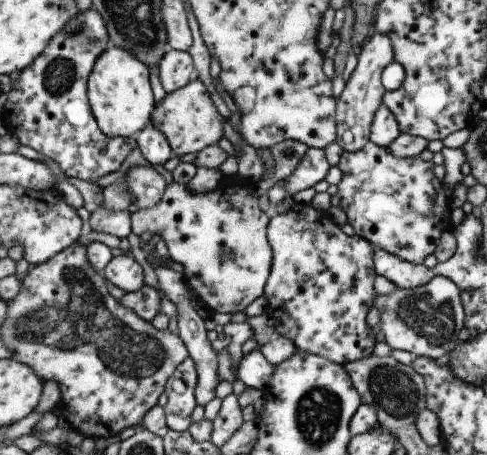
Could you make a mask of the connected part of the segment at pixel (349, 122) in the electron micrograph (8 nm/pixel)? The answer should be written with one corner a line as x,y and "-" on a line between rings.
373,33
362,45
356,55
357,61
350,76
335,102
335,125
337,145
343,151
356,152
368,142
368,135
377,108
382,104
382,95
385,93
384,85
380,82
383,68
391,63
393,48
388,37

